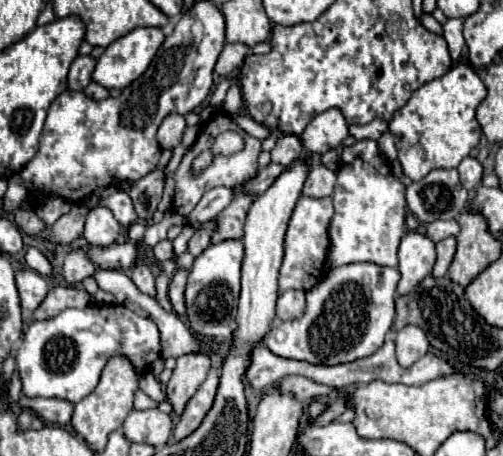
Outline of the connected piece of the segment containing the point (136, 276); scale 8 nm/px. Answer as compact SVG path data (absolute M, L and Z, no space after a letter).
M136 264L134 268L132 268L132 272L130 272L130 278L132 278L132 282L138 286L138 290L142 290L144 294L148 294L148 296L156 296L156 284L154 284L154 276L152 276L152 272L150 272L150 268L146 266L146 264Z

